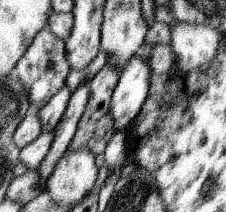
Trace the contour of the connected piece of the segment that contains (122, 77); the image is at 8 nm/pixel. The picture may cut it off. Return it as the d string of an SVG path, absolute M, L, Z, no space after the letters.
M138 55L129 61L119 75L110 102L110 115L117 132L126 132L133 125L148 97L150 76L147 63Z

